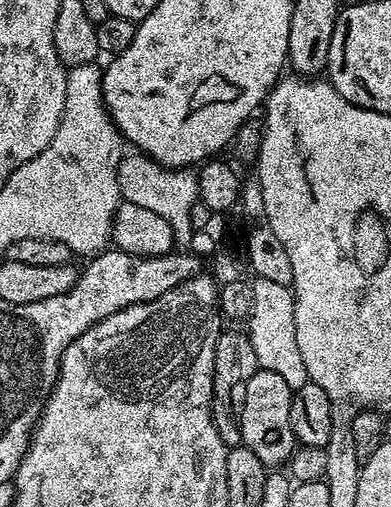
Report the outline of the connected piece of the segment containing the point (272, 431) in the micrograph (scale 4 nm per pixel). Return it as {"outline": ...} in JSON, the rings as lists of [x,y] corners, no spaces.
{"outline":[[[259,368],[256,373],[243,382],[241,386],[241,428],[243,430],[242,444],[246,445],[249,451],[253,451],[253,455],[257,455],[257,459],[261,459],[261,463],[268,467],[279,467],[284,463],[290,462],[292,454],[297,449],[297,442],[293,435],[293,427],[289,423],[289,407],[291,406],[291,389],[289,383],[281,375],[277,375],[277,371],[269,371]]]}

